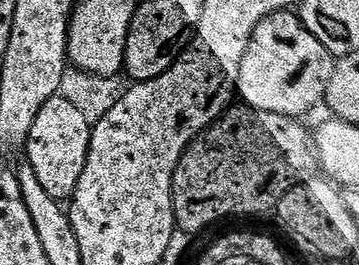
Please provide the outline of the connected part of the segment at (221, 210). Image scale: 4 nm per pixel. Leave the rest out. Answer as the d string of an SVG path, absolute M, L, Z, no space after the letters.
M234 104L227 109L226 113L208 127L205 132L199 134L194 142L184 152L180 164L174 173L174 221L179 231L187 230L188 233L194 234L197 230L202 230L205 226L210 226L213 222L218 222L221 218L230 218L233 214L266 214L277 207L278 201L292 189L302 182L308 182L311 178L319 173L320 163L318 161L318 152L316 149L316 138L304 124L305 121L297 117L288 115L277 115L276 112L258 111L254 107L245 104Z

